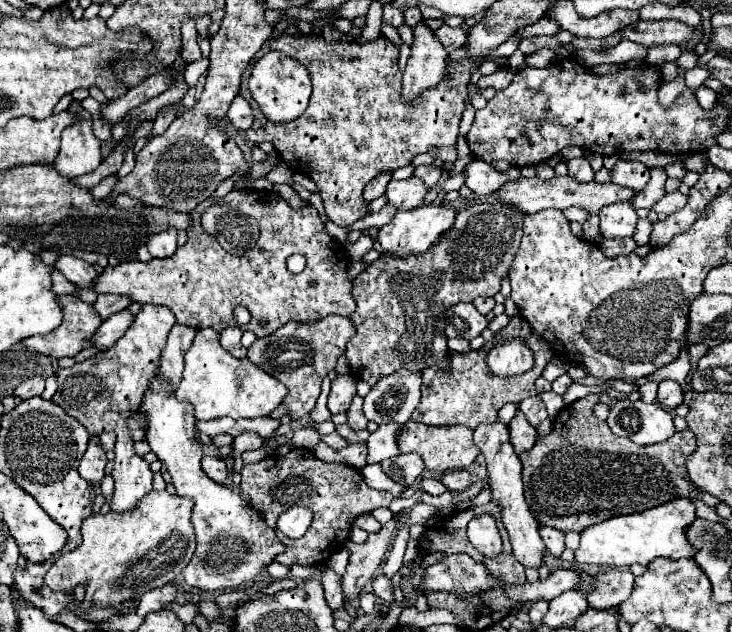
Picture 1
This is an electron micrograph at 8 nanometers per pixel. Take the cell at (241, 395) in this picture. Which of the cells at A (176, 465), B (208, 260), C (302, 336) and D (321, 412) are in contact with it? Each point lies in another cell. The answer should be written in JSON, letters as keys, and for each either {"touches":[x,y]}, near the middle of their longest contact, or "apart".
{"A":{"touches":[186,401]},"B":{"touches":[210,326]},"C":{"touches":[271,376]},"D":"apart"}

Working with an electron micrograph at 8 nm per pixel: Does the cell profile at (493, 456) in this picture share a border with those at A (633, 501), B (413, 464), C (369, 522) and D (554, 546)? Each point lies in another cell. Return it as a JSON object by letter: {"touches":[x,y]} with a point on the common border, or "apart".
{"A":{"touches":[524,494]},"B":"apart","C":"apart","D":{"touches":[541,539]}}

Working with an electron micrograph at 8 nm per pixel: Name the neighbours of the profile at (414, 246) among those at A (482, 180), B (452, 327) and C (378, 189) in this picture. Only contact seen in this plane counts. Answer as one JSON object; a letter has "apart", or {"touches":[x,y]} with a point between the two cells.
{"A":"apart","B":"apart","C":"apart"}

